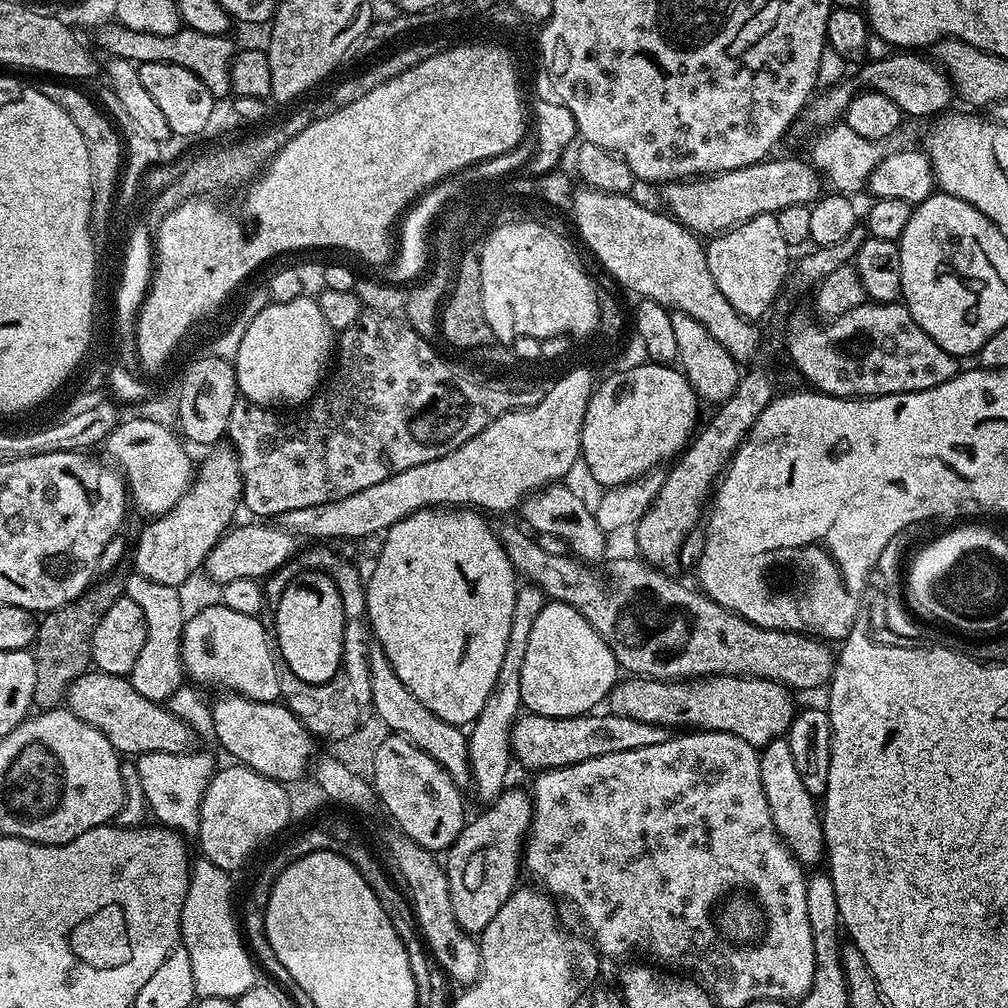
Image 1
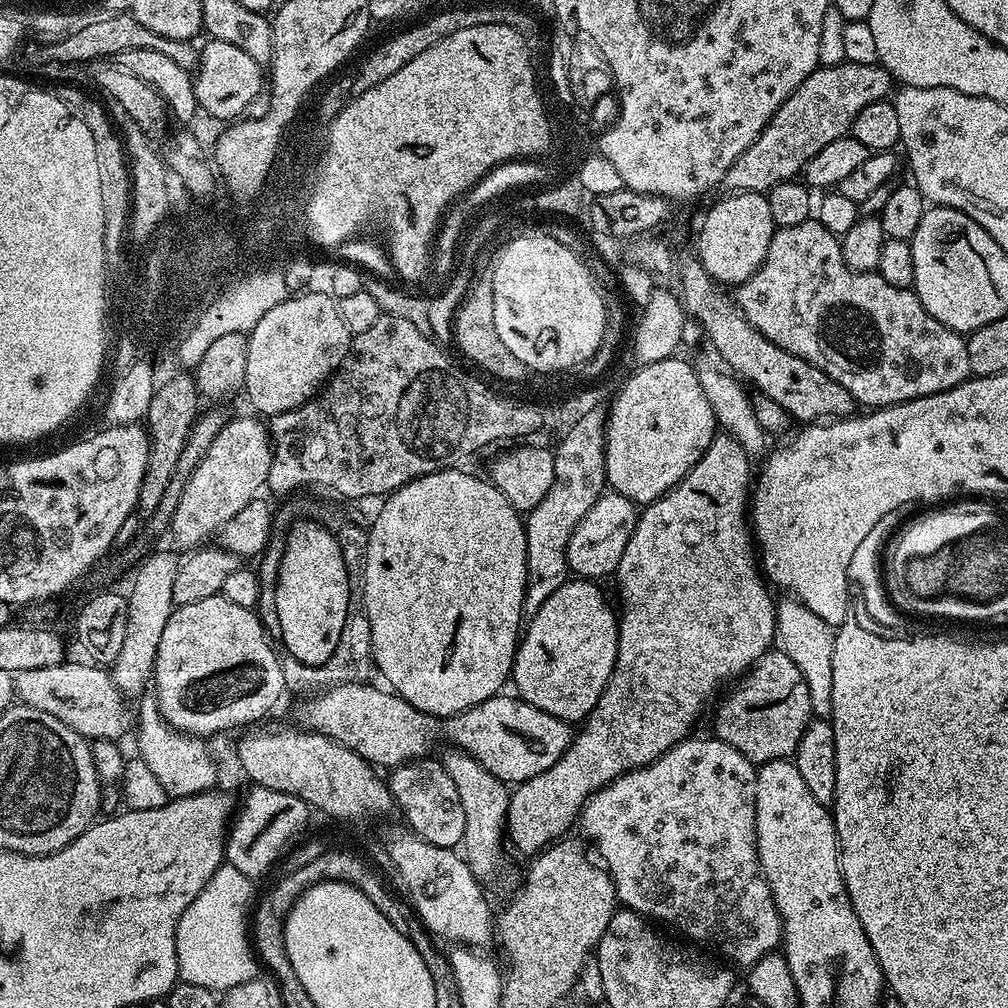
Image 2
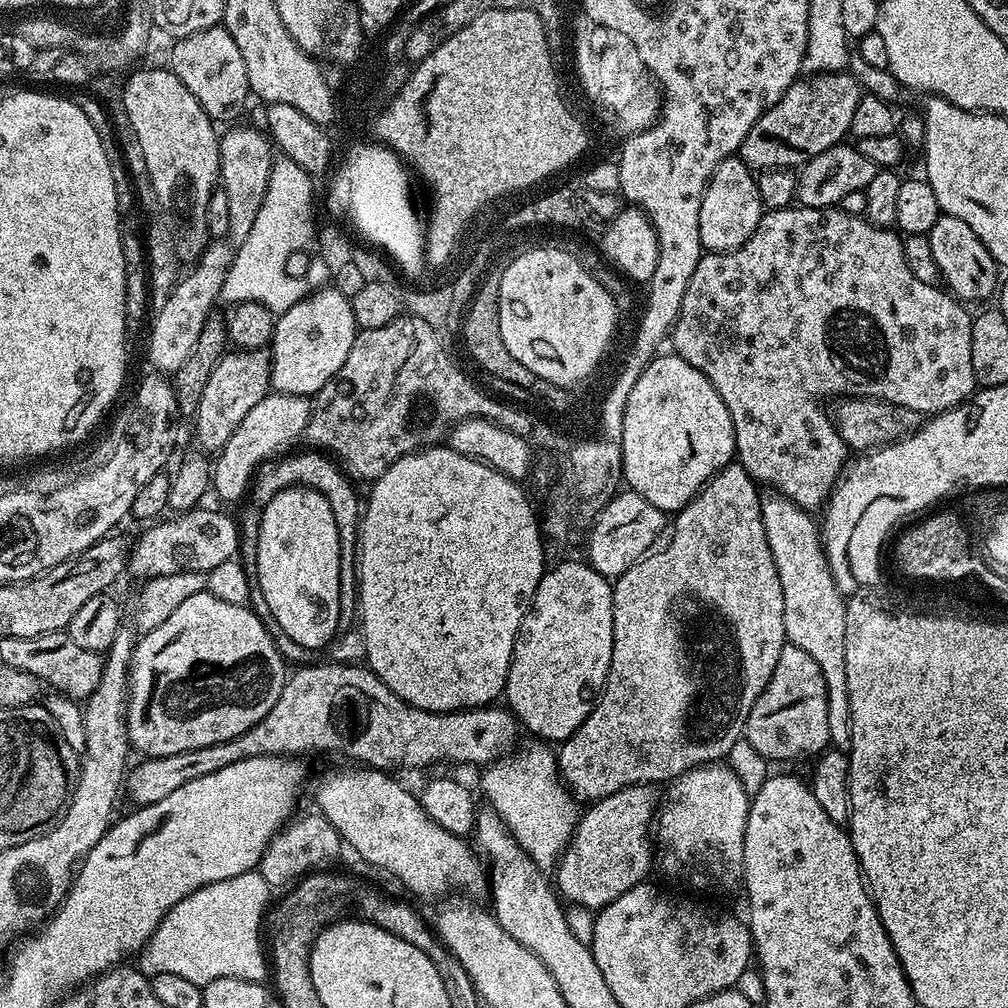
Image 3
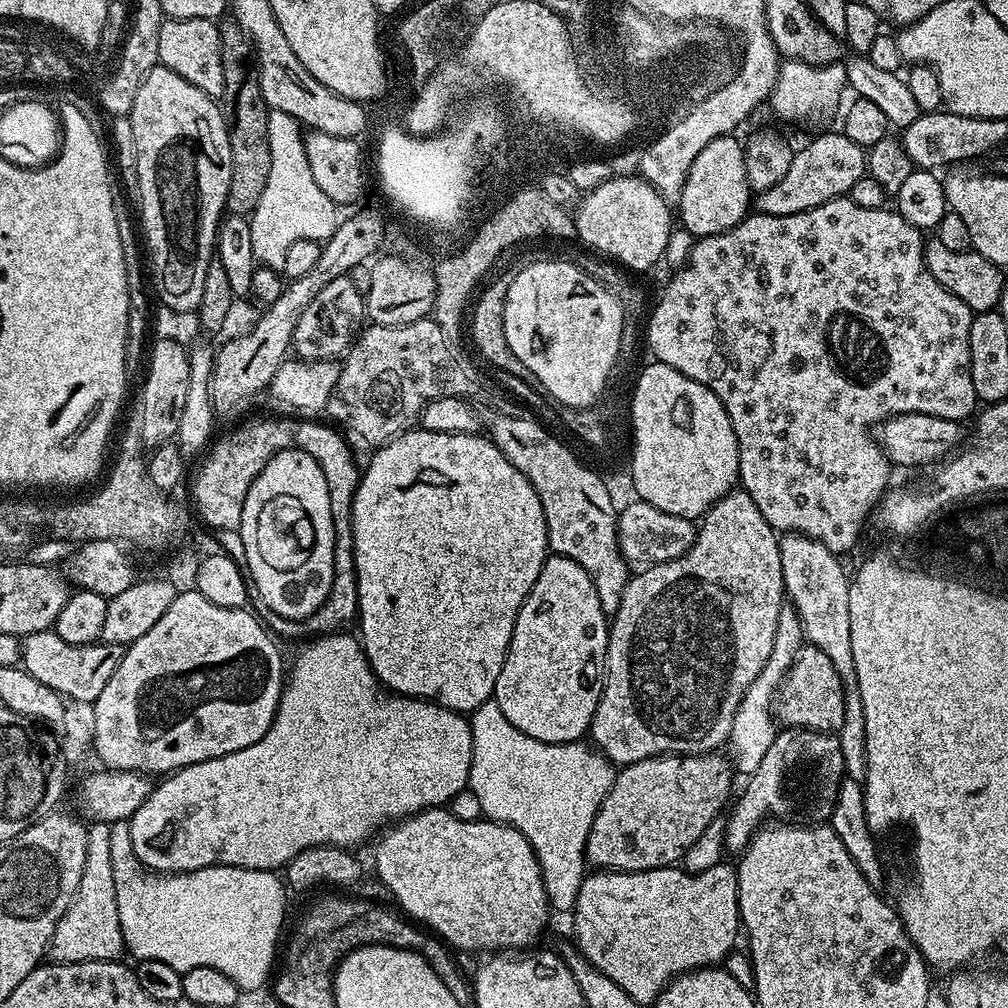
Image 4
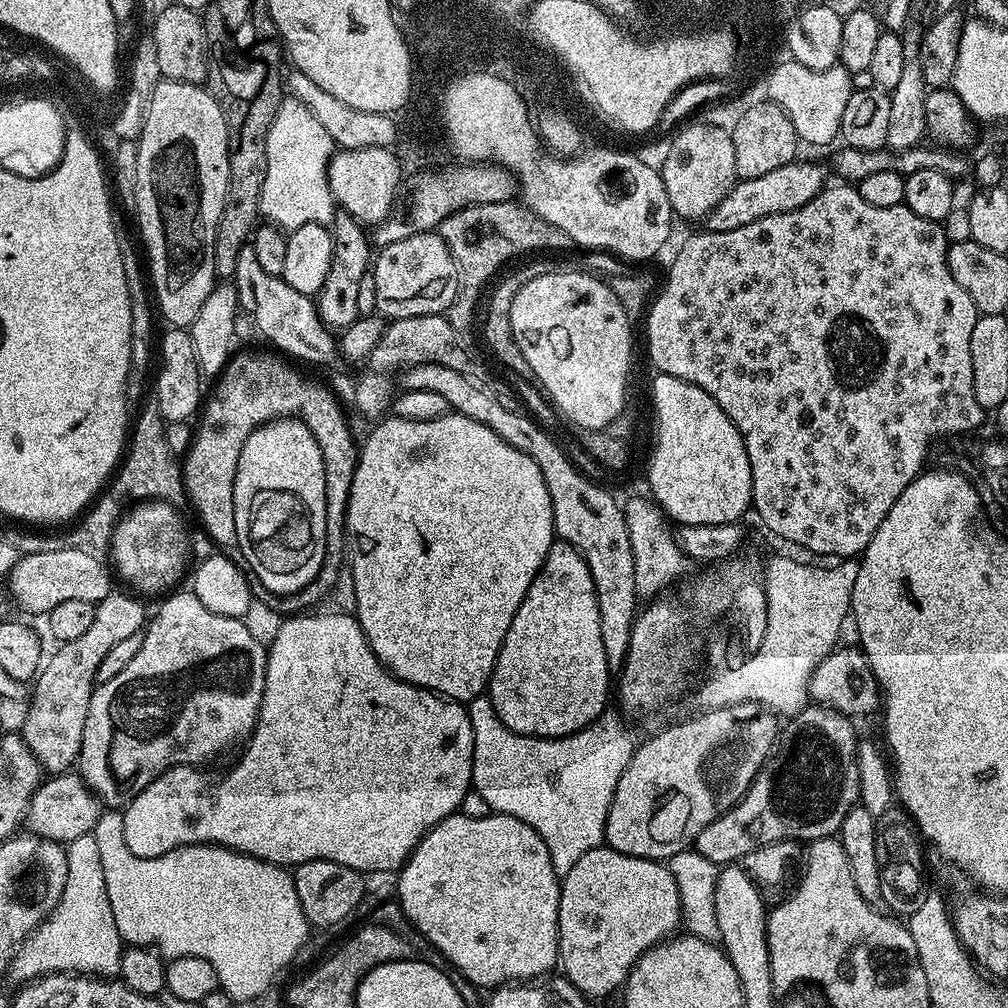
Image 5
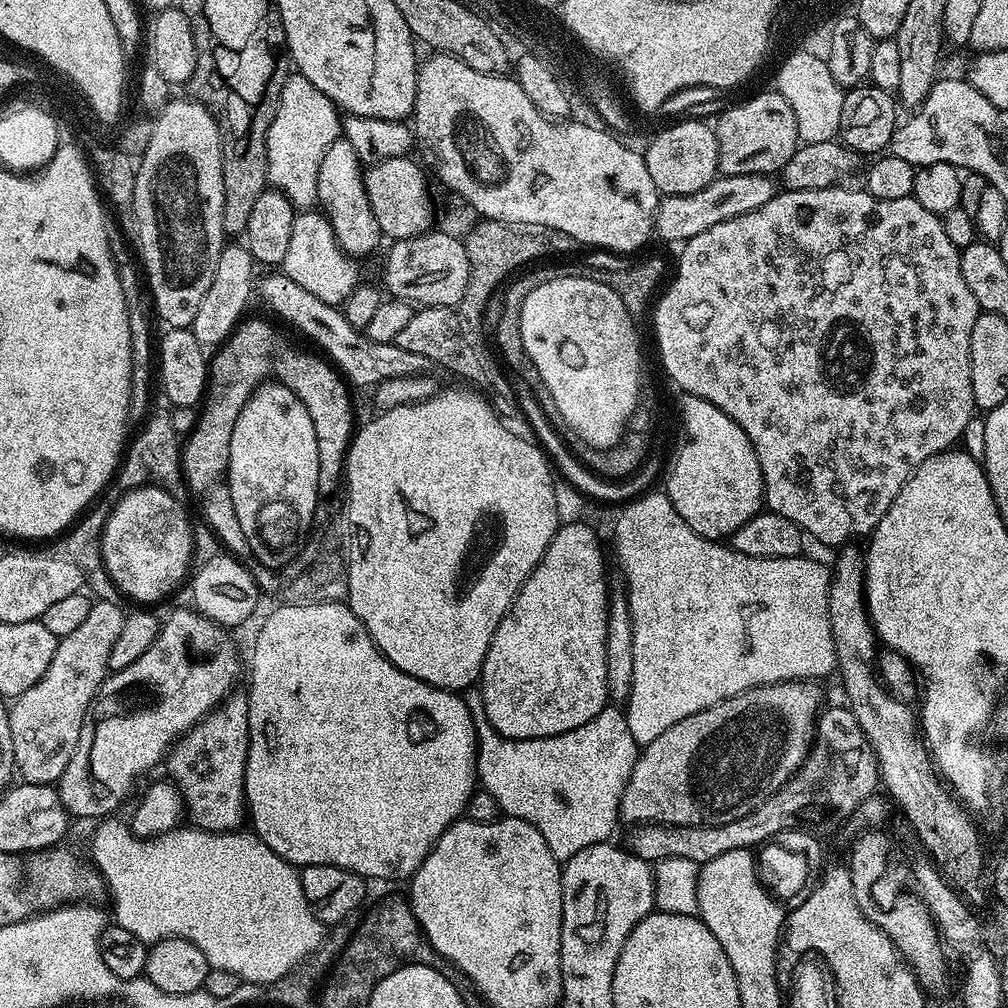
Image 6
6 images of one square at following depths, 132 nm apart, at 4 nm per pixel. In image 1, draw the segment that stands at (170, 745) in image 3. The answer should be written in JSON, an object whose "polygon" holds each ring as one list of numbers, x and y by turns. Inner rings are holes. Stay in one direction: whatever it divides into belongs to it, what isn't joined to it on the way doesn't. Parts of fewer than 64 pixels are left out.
{"polygon":[[222,603,210,605,201,613,185,619,180,660,187,679,196,686,217,684,224,688,220,690,267,704,279,701,281,694,278,660,270,643,269,629,267,632,260,622,257,617,238,614]]}

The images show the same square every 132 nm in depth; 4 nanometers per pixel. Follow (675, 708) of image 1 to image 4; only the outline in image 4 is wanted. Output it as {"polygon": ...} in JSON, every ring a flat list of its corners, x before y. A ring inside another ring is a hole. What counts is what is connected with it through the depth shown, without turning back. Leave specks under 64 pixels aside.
{"polygon":[[813,646,801,647,780,685,778,699,774,704,774,716,781,725,788,728,839,733,844,718,844,686,833,662,822,650]]}

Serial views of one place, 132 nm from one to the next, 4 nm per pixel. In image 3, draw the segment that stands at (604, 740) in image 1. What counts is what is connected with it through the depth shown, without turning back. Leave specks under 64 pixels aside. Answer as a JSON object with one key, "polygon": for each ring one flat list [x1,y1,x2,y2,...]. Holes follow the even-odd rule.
{"polygon":[[352,662,335,663,336,664,309,663,307,666,297,667,295,671,293,671,296,673,294,673,293,676,291,673,291,675,285,679,282,694,278,694,278,702,274,702,274,706,270,706,266,718,262,718,254,726,250,726,250,730,238,734,232,740,218,742,214,746,202,746,198,750,182,750,182,754,170,754,169,756,141,759,141,764,138,765,136,769,133,767,131,771,127,773,126,796,128,792,129,798,133,800,133,805,136,806,162,802,162,798,166,798,166,794,171,794,172,791,178,790,178,786,186,786,186,782,194,782,194,778,202,778,205,774,212,774,214,770,222,770,222,766,230,766,233,762,240,762,254,756,283,756,285,758,290,758,295,754,304,754,300,752,341,752,342,755,349,756,349,758,352,759,349,761,359,762,361,765,369,768,396,770,392,768,424,768,427,764,440,764,443,760,449,760,452,764,480,764,479,766,487,766,491,764,493,760,497,760,499,756,505,755,505,752,512,746,510,744,512,739,516,736,518,721,507,707,501,706,501,708,496,708,500,706,481,706,478,708,465,708,459,712,427,712,421,708,415,708,402,698,398,698,398,694,391,692,391,690,372,673,371,668,367,666,355,668,355,663]]}

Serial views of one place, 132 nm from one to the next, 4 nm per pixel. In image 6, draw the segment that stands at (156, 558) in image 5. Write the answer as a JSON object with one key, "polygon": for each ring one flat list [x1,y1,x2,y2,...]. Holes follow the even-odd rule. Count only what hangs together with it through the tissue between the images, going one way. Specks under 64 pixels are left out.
{"polygon":[[155,486,133,488,131,492,123,493,119,498,121,500,117,502,116,509,113,507,111,511,109,511,108,521,104,523,104,535,100,542,100,551,104,554,104,568,107,570,108,577,111,578,112,583,120,589,121,593,123,593,127,599,129,596,132,600,141,600,141,602,144,603,141,605,152,606,148,604,154,603,155,600,162,599,163,596,170,595,171,592,183,582,184,575,186,575,185,580,189,575,188,563,193,563,194,560,194,524,188,521,188,512,183,508,185,505,181,503,181,501,174,499,165,488,157,488]]}

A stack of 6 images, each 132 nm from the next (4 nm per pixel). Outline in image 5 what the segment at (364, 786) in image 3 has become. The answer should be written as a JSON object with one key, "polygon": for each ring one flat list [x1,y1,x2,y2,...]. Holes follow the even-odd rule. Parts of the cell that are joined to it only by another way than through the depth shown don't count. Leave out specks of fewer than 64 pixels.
{"polygon":[[459,814,447,816,445,820,438,822,427,832,424,837,422,837,420,845,418,845,418,847,413,850,412,855,404,861,403,868,399,869,398,877,399,876,400,881,397,882,396,888,400,891,400,904,404,907,404,912,408,915,409,922,412,923,413,926,416,927,417,930,420,931,430,943,433,944,431,947,443,955,444,959,447,960,447,963,451,965,452,968,453,966,456,967,457,970,460,971,466,979,468,979,467,983,469,985,475,986,480,990,483,990,483,988,488,988,487,990,495,990,501,986,511,985,513,982,532,982,537,978,547,977,549,973,553,971,551,968,553,967,555,969,557,967,558,957,560,954,560,927,558,926,558,910,560,909,560,885,562,880,561,877,557,876,554,866,550,862,550,850,546,850,546,842,542,842,542,838,537,832,535,832,535,830,533,830,533,828,526,826,526,822,522,822,513,816,501,816,499,814,493,814,487,816,486,818,466,818,465,816,461,816]]}

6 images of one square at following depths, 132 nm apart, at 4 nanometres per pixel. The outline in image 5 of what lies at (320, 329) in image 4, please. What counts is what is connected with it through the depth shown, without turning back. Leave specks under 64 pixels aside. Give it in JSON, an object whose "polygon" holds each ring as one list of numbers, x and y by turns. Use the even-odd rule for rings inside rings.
{"polygon":[[340,210,335,213,330,224,332,233,332,265,326,274,326,282,318,293,320,320,329,330,349,328,360,316,358,310,358,286,361,285,362,274,370,269,374,260,374,248,370,243,369,233,359,220]]}

